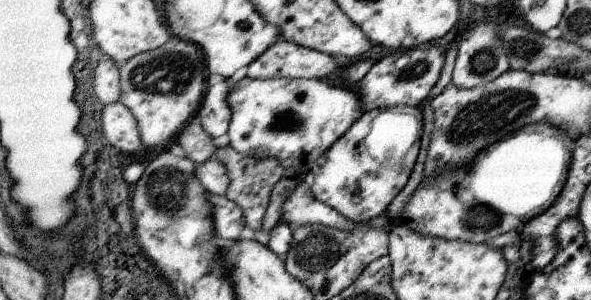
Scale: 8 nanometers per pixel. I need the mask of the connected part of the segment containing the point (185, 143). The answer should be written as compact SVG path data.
M197 117L187 121L187 125L181 129L179 137L175 139L175 145L177 145L177 151L183 157L187 157L189 161L193 161L195 165L201 165L209 157L213 159L215 151L217 151L211 145L209 133L205 133L205 129L201 127L201 121Z

